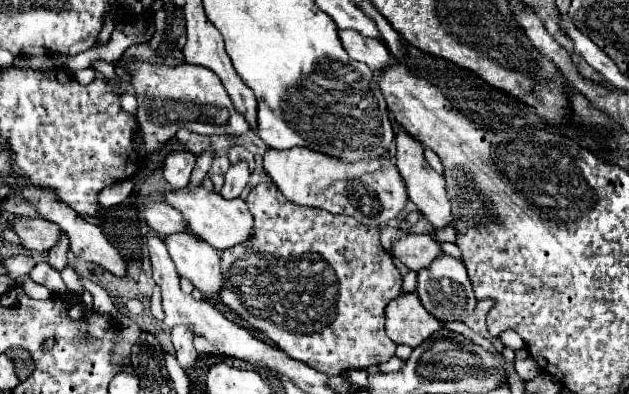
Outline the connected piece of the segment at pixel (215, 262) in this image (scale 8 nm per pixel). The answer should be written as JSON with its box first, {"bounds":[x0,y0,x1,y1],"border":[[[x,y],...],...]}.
{"bounds":[164,231,222,299],"border":[[[184,231],[166,235],[164,243],[176,265],[178,275],[188,279],[198,291],[206,293],[206,299],[218,297],[222,287],[218,249]]]}

